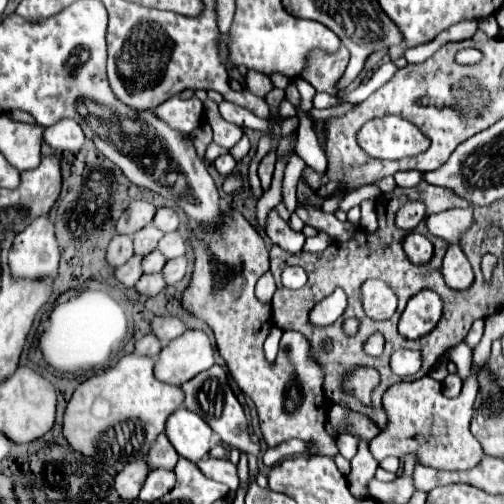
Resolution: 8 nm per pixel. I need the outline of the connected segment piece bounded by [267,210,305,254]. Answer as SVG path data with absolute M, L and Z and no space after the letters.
M275 210L269 212L267 218L267 236L271 238L271 242L275 246L279 246L281 250L285 250L287 254L299 254L303 244L305 244L305 236L299 232L293 232L287 222L283 222Z

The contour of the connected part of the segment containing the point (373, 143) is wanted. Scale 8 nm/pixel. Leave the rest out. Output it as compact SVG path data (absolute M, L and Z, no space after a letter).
M387 114L373 118L357 132L359 146L373 158L399 160L427 150L429 138L401 116Z

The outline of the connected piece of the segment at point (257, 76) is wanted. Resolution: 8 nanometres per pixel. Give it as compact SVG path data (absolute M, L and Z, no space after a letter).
M249 70L245 76L245 88L260 98L264 98L274 88L274 85L271 84L269 76L263 76L257 70Z

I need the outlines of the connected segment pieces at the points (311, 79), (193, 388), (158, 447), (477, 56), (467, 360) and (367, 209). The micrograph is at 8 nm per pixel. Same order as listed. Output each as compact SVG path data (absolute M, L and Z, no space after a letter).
M341 46L335 54L327 54L323 50L311 50L307 54L307 64L301 72L301 78L307 80L317 92L337 94L335 86L347 68L349 62L349 50Z
M215 364L209 370L197 374L189 382L185 382L181 388L185 392L185 408L199 414L213 428L213 432L217 432L221 436L221 440L225 444L229 444L240 453L245 452L255 456L260 454L260 444L254 443L251 439L243 406L237 402L231 386L227 382L227 372L219 364Z
M159 434L159 438L155 440L155 444L151 446L151 450L147 454L149 468L167 468L167 470L173 470L177 460L179 460L179 454L173 448L173 444L169 442L169 438L165 434Z
M465 48L465 50L459 50L457 56L455 56L455 62L461 64L461 66L471 66L471 64L477 64L483 60L483 54L475 48Z
M465 342L457 344L455 348L451 348L451 350L447 352L447 358L457 366L457 374L459 374L463 380L469 376L469 368L471 368L471 354L473 354L473 350L471 350Z
M365 200L361 204L361 224L367 232L375 232L377 230L377 214L376 204L372 200Z

